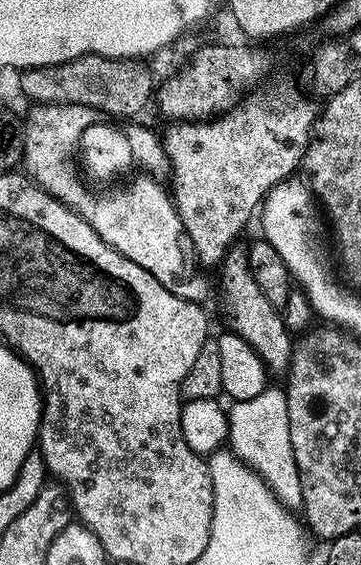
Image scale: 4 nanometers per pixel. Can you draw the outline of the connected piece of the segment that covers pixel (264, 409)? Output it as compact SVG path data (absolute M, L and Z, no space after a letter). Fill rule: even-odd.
M269 385L256 397L233 401L228 408L228 446L232 454L263 479L279 502L290 510L298 510L303 503L300 473L289 436L289 415L286 392Z

